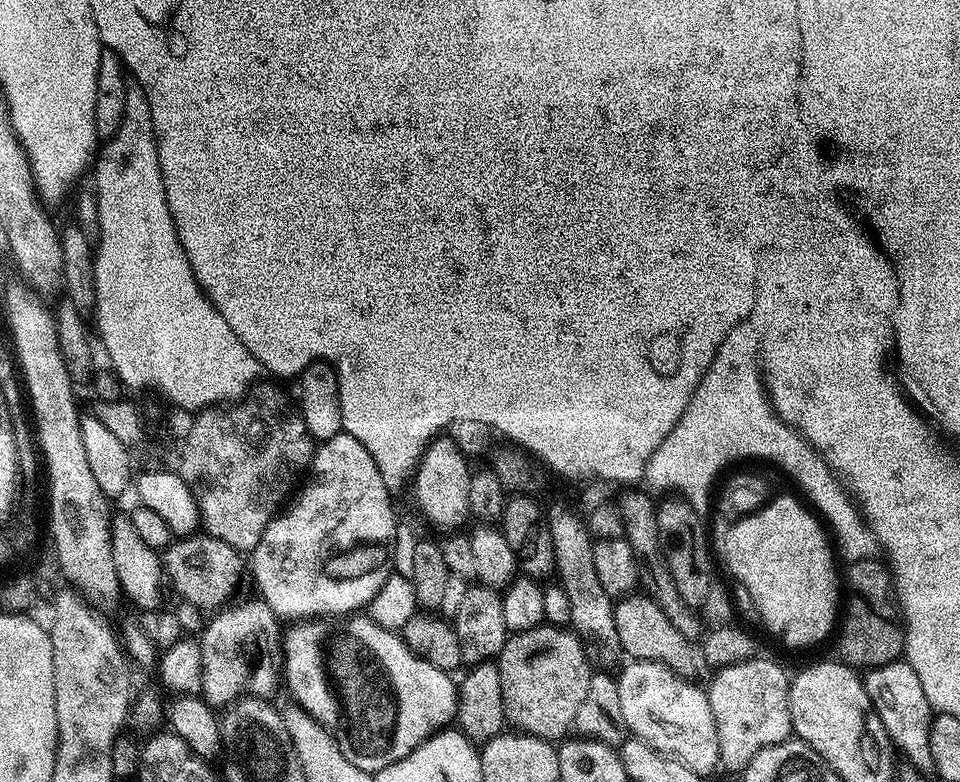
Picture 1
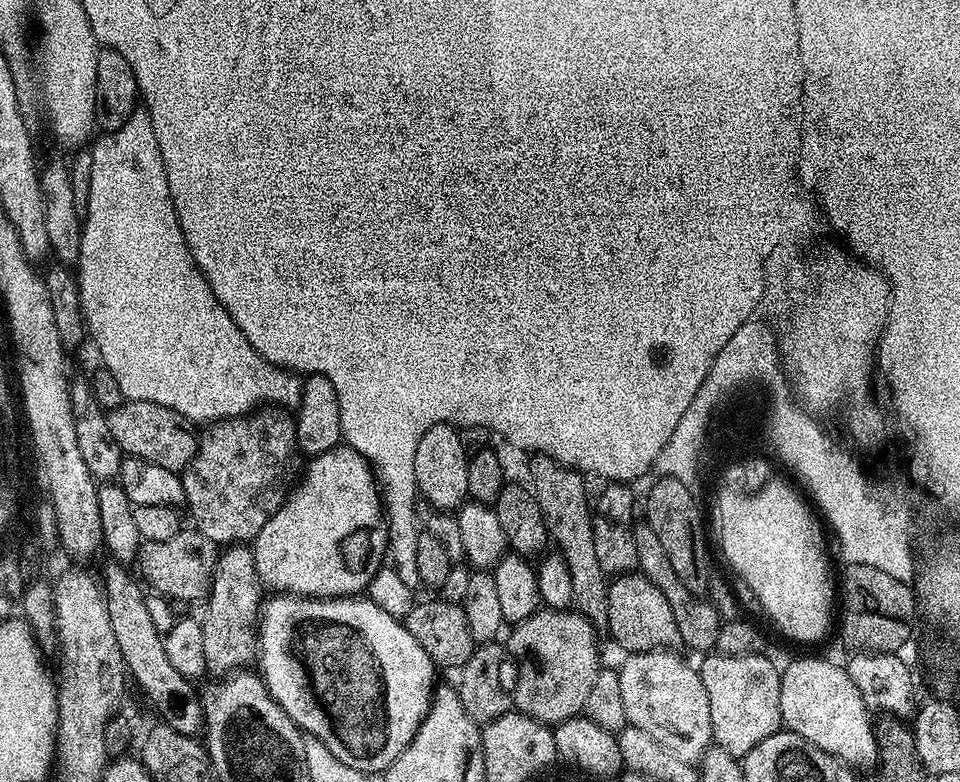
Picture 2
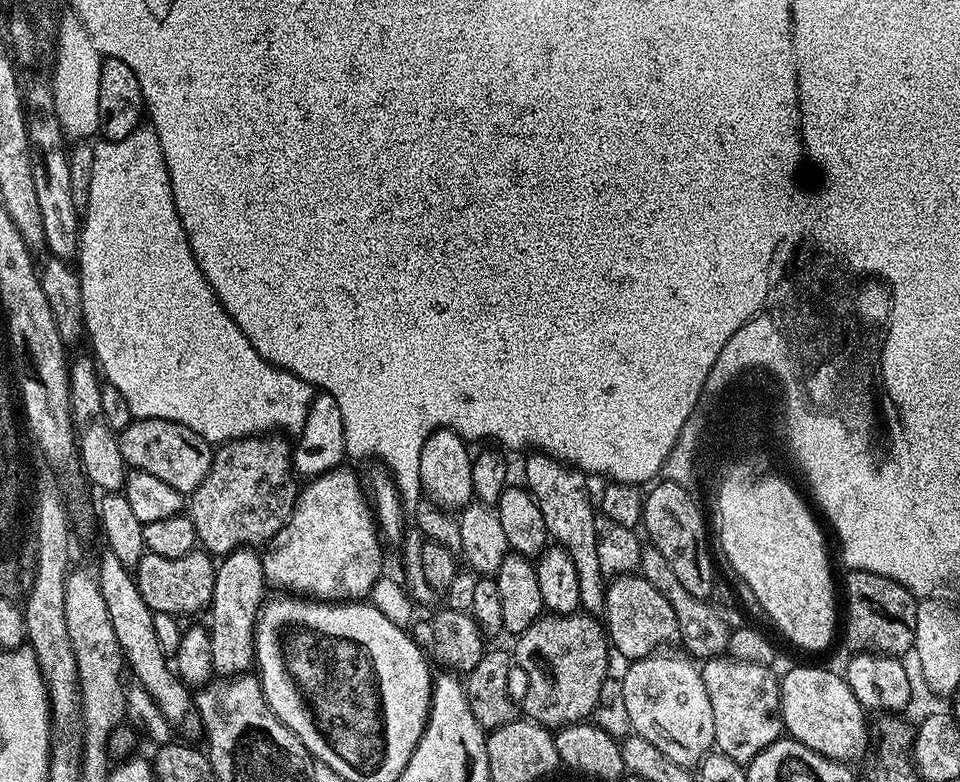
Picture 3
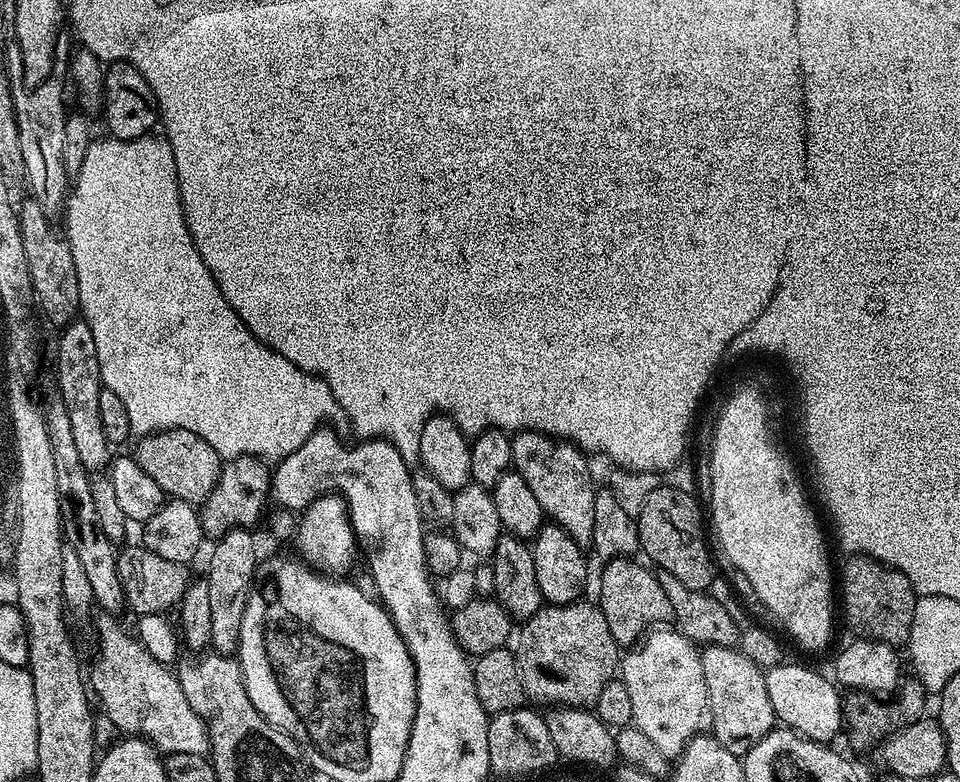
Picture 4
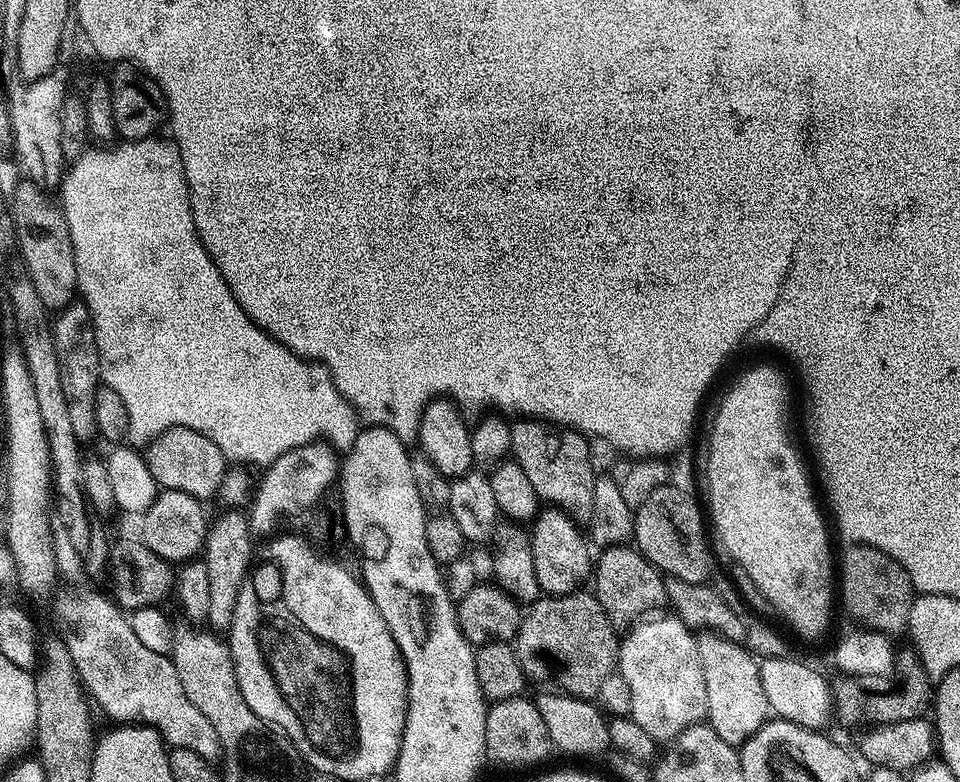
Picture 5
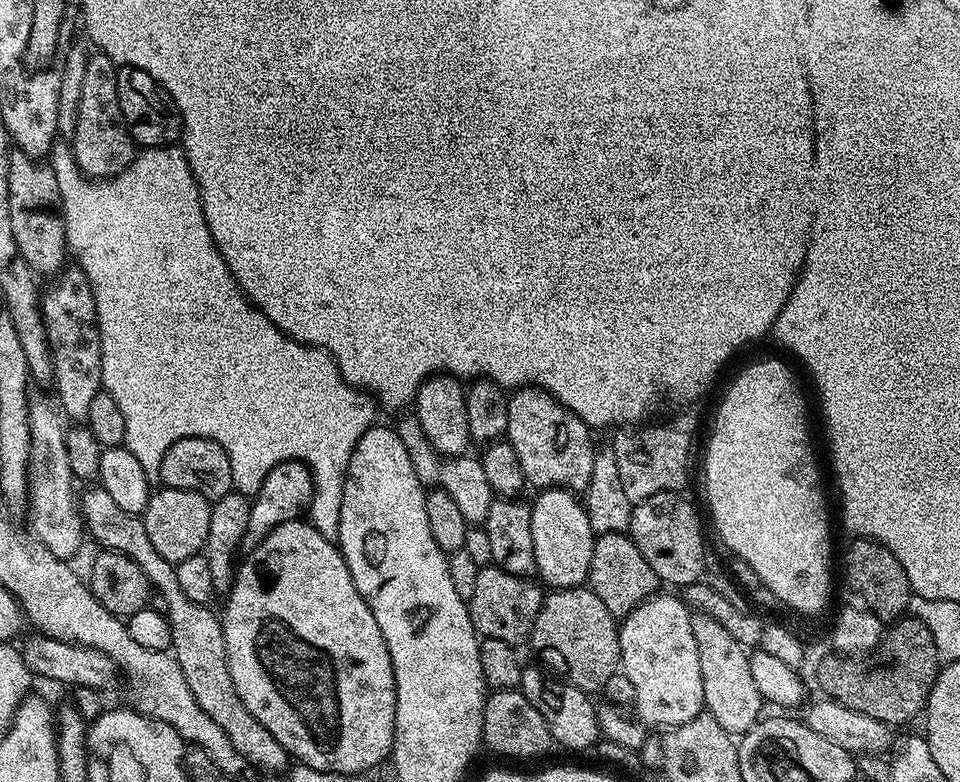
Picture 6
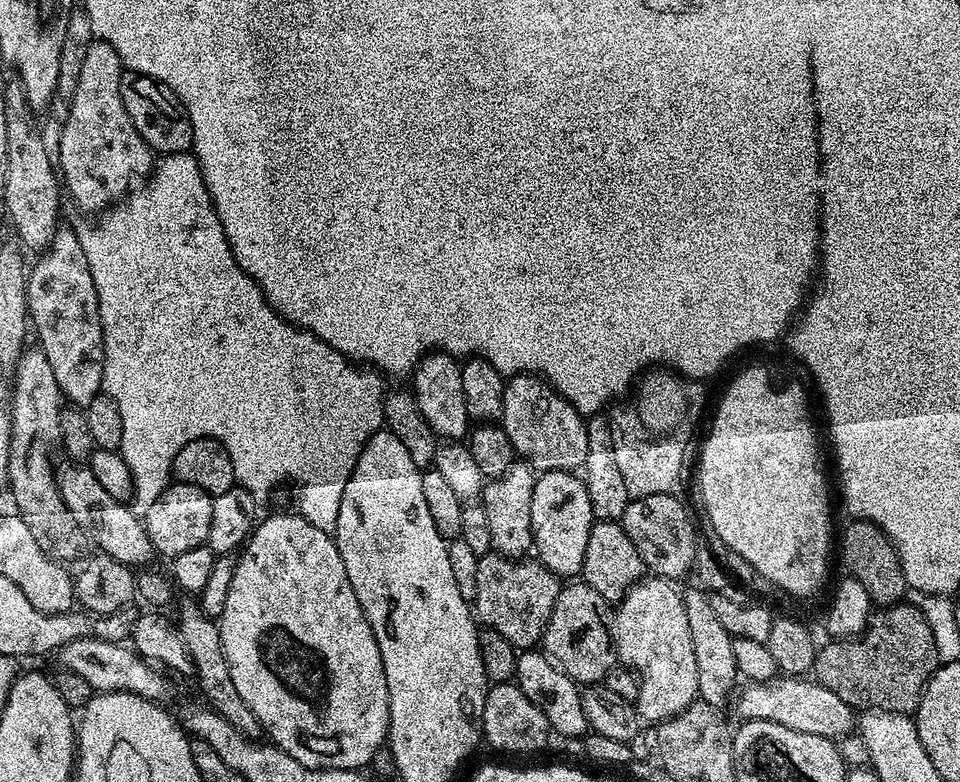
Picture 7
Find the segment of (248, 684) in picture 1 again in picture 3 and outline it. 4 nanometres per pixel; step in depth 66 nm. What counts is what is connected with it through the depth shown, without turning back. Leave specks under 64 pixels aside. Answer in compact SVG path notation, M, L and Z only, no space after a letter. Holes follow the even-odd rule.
M238 546L232 552L223 557L224 561L216 564L216 577L214 578L214 590L210 607L212 607L212 624L207 625L210 634L210 658L213 669L228 668L231 664L251 665L254 660L254 631L256 629L256 618L260 615L262 605L265 603L264 588L264 566L259 555L252 553L253 549L248 546Z

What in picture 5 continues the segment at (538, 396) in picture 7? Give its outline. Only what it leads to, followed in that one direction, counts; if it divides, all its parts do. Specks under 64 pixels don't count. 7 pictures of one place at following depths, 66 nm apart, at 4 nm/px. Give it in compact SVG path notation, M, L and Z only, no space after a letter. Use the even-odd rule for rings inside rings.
M538 418L517 419L511 428L511 455L528 475L541 501L572 516L591 515L596 470L592 466L589 441L576 429L565 428Z

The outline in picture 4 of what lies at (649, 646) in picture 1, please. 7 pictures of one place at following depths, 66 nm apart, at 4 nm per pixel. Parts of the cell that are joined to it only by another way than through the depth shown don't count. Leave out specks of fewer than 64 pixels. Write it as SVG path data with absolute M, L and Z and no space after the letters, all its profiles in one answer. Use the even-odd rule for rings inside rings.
M636 558L607 561L600 576L598 603L602 614L606 614L610 634L614 634L621 646L635 645L649 630L667 625L664 623L673 619L670 598L666 598L666 590L662 590L659 575L651 567L643 568L638 561Z

